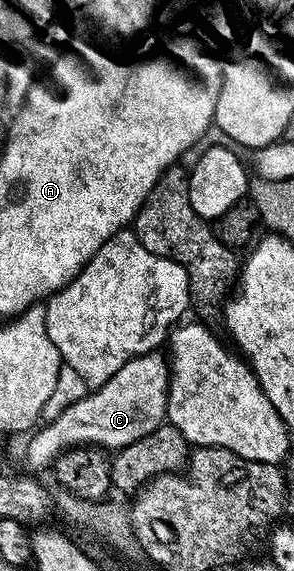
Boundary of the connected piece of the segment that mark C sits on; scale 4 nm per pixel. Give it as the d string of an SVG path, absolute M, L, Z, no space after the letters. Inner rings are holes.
M157 351L132 357L104 385L70 405L58 419L41 426L26 449L29 465L47 470L70 448L95 446L115 451L151 437L154 430L165 424L168 413L171 368L161 355Z

